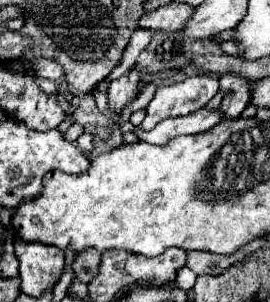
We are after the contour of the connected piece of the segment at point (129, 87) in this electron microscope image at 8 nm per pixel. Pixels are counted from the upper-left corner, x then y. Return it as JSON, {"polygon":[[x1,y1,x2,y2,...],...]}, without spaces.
{"polygon":[[134,66,128,74,124,74,124,76,120,76,120,78,110,82,110,90,108,90,110,108,120,112,126,104,130,104,134,100,138,78,140,78,140,68]]}

